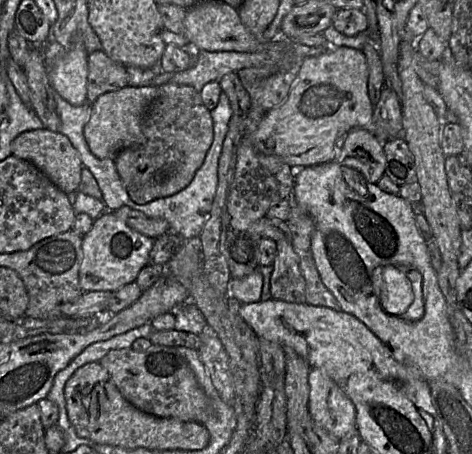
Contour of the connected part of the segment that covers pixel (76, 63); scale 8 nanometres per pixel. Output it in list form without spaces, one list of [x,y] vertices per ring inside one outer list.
[[[76,44],[48,68],[51,86],[72,105],[87,102],[88,56],[84,46]]]

